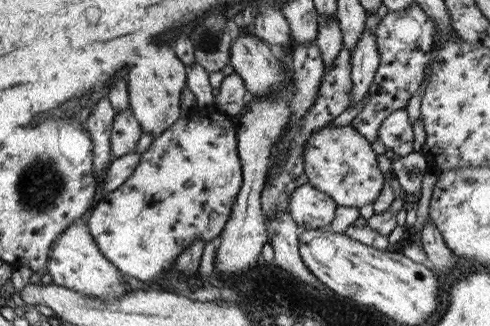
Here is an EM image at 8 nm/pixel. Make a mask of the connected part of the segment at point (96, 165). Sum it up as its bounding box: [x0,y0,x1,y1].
[83,97,115,176]

